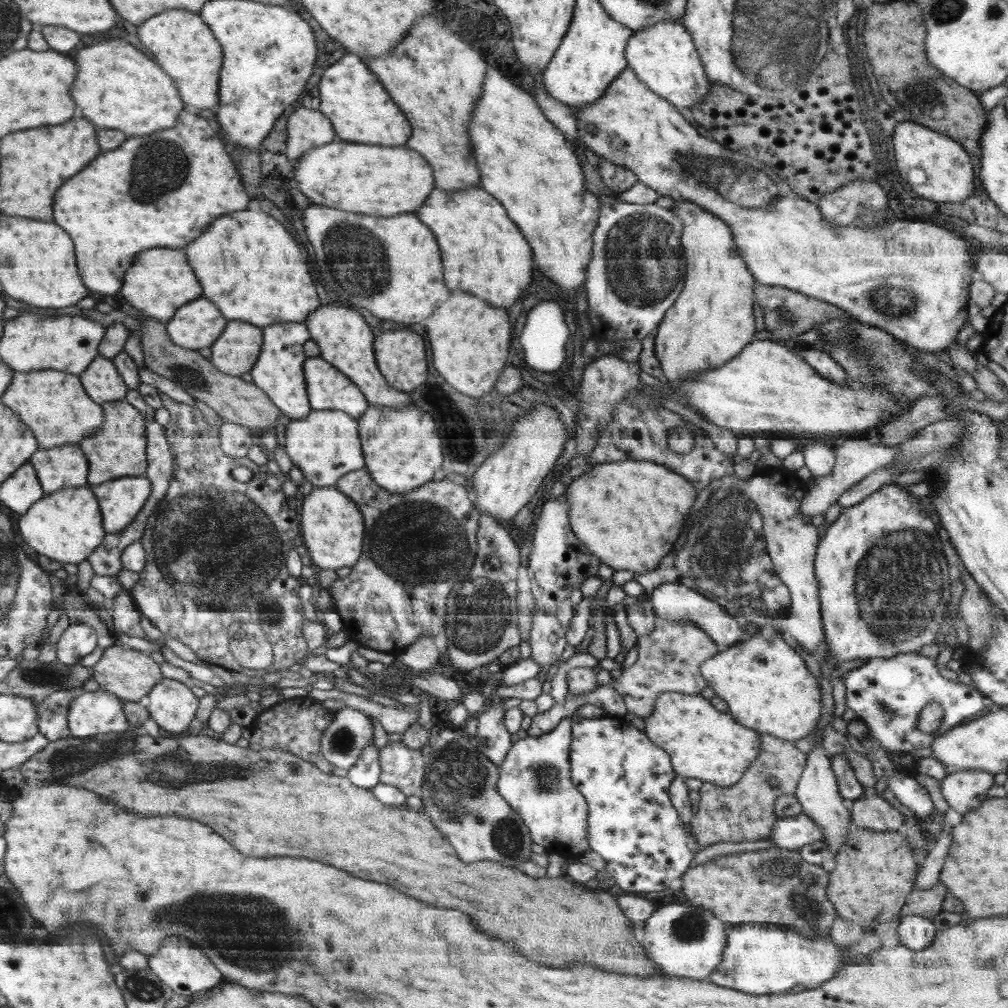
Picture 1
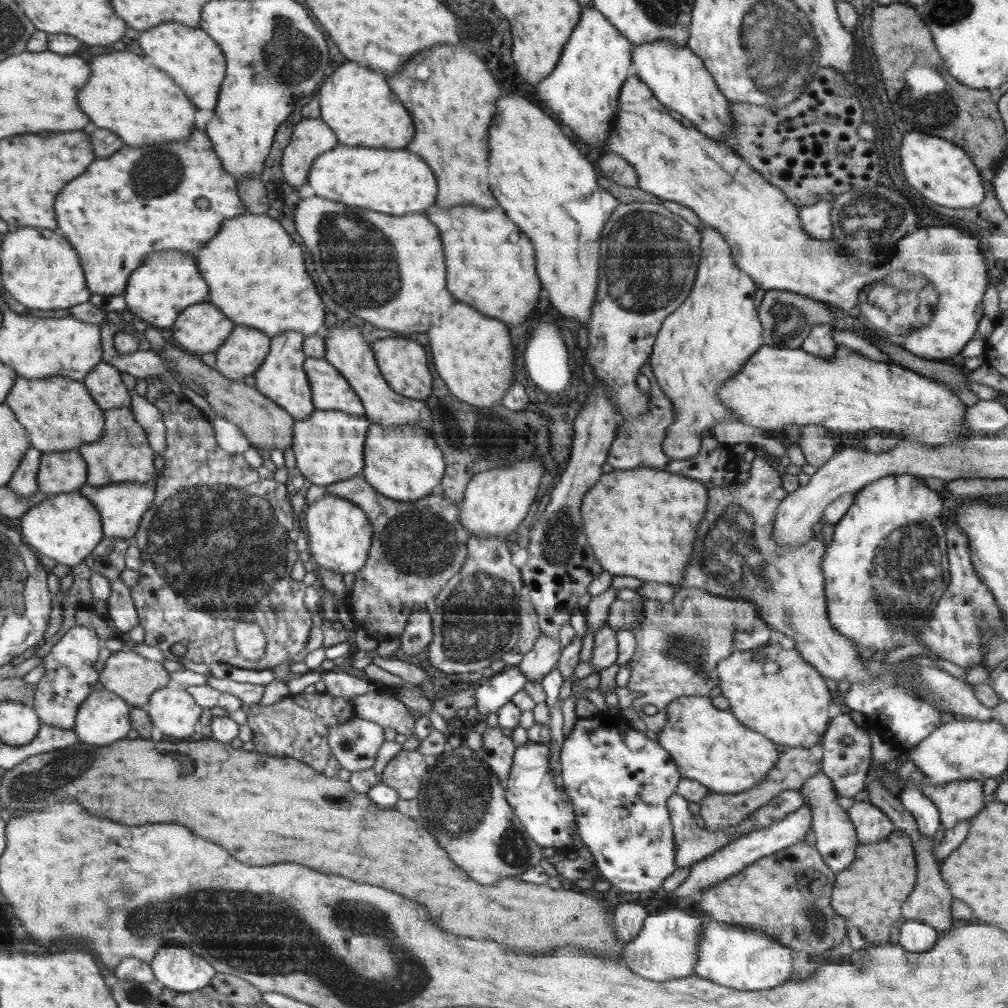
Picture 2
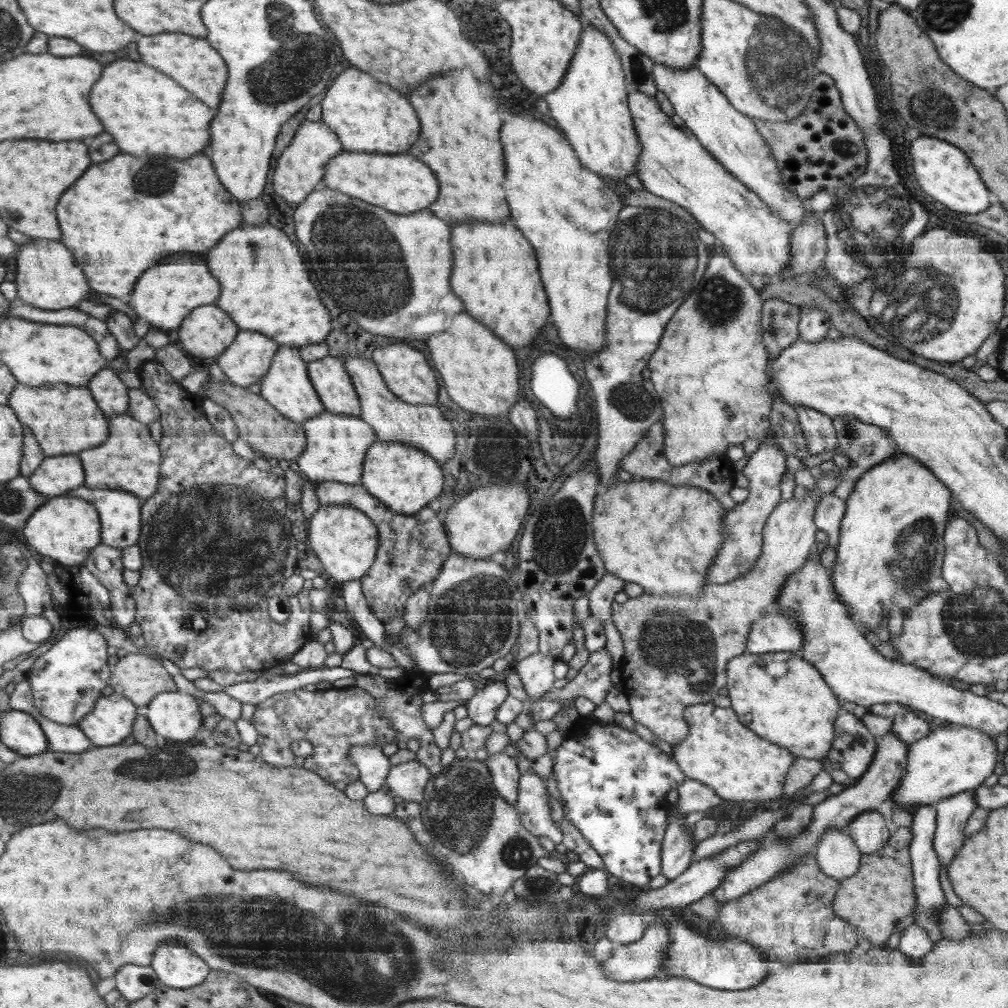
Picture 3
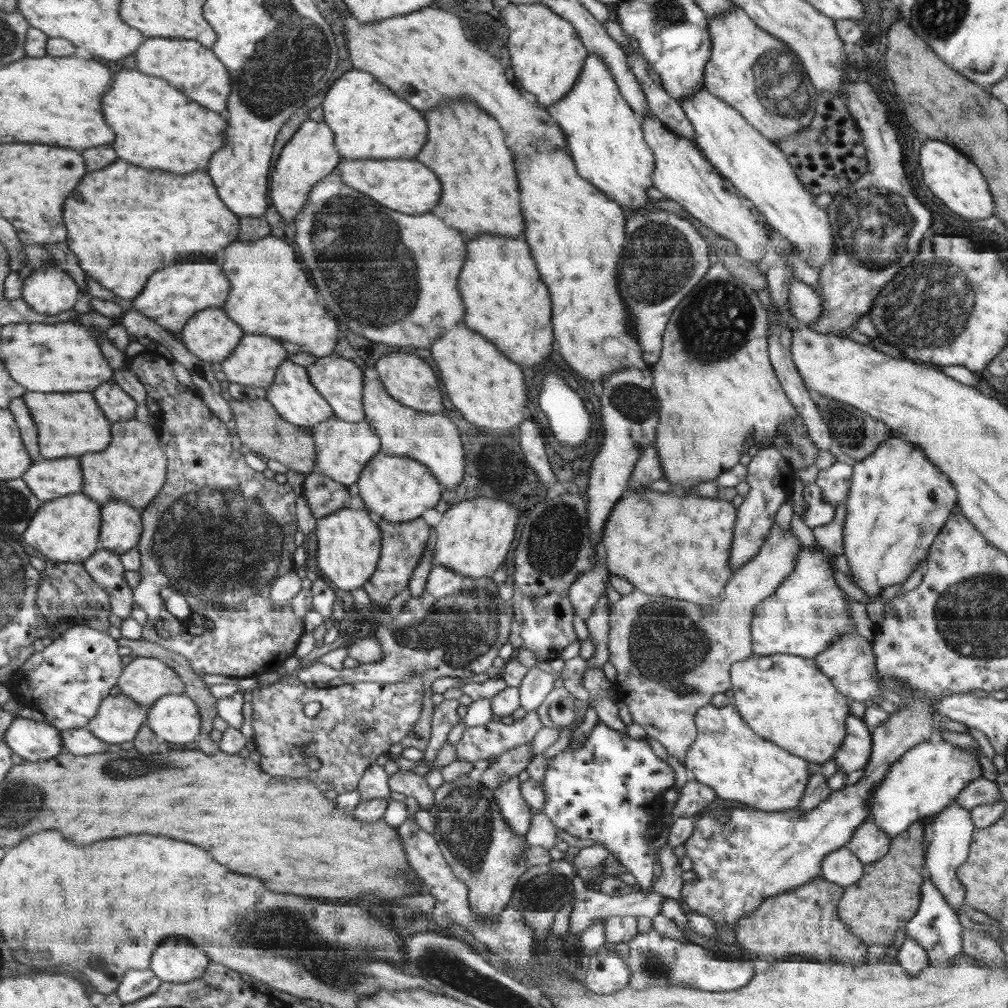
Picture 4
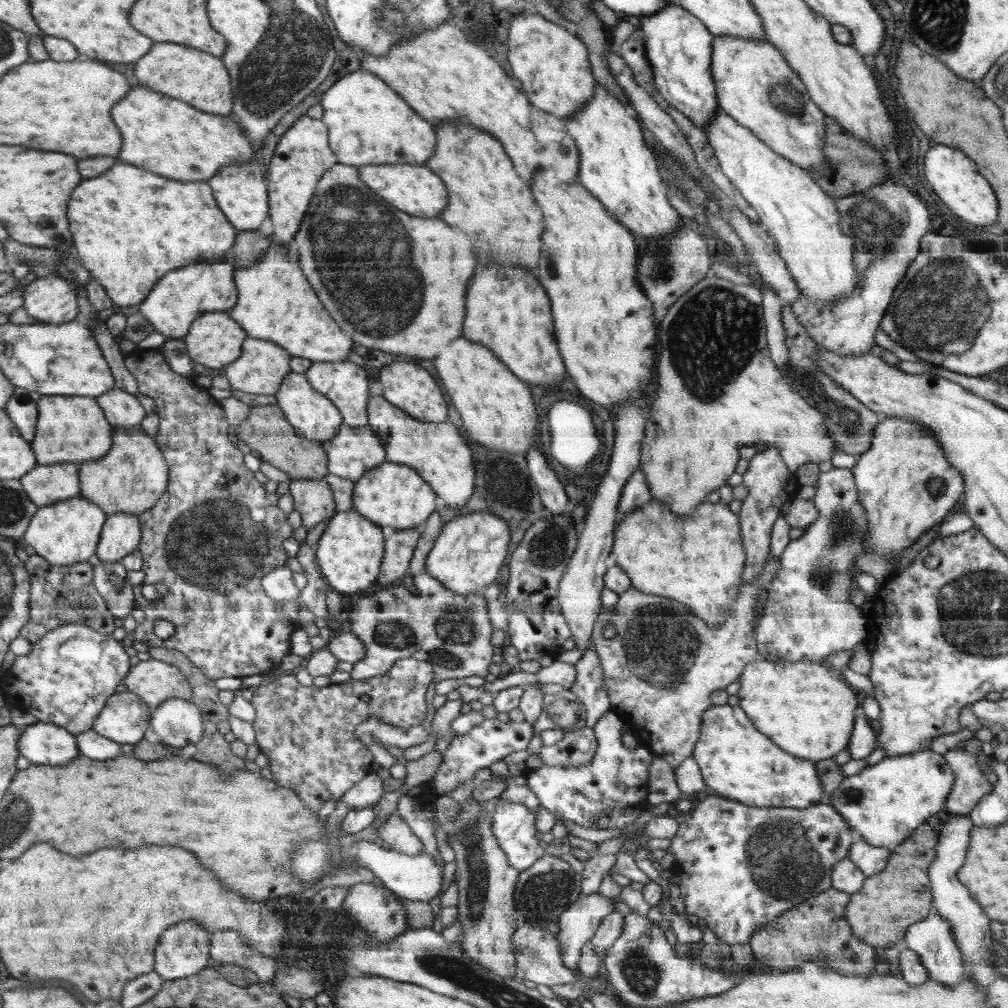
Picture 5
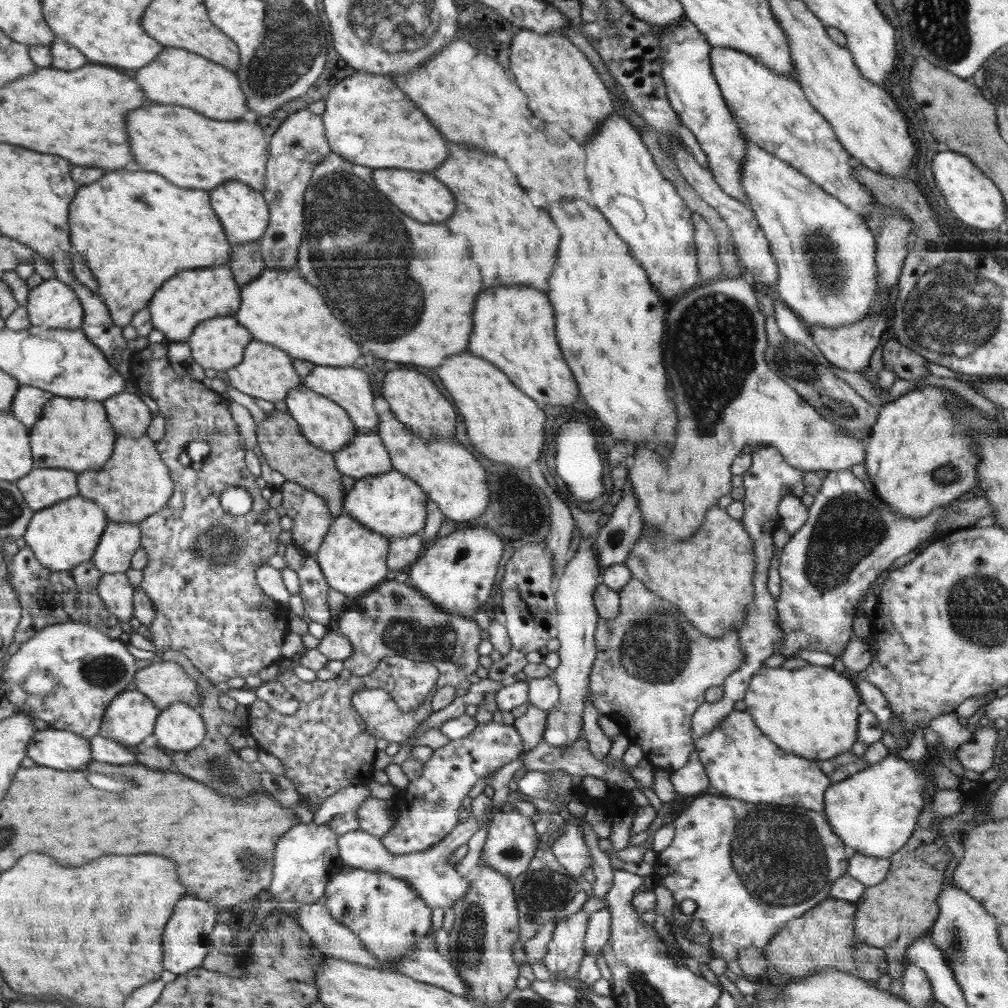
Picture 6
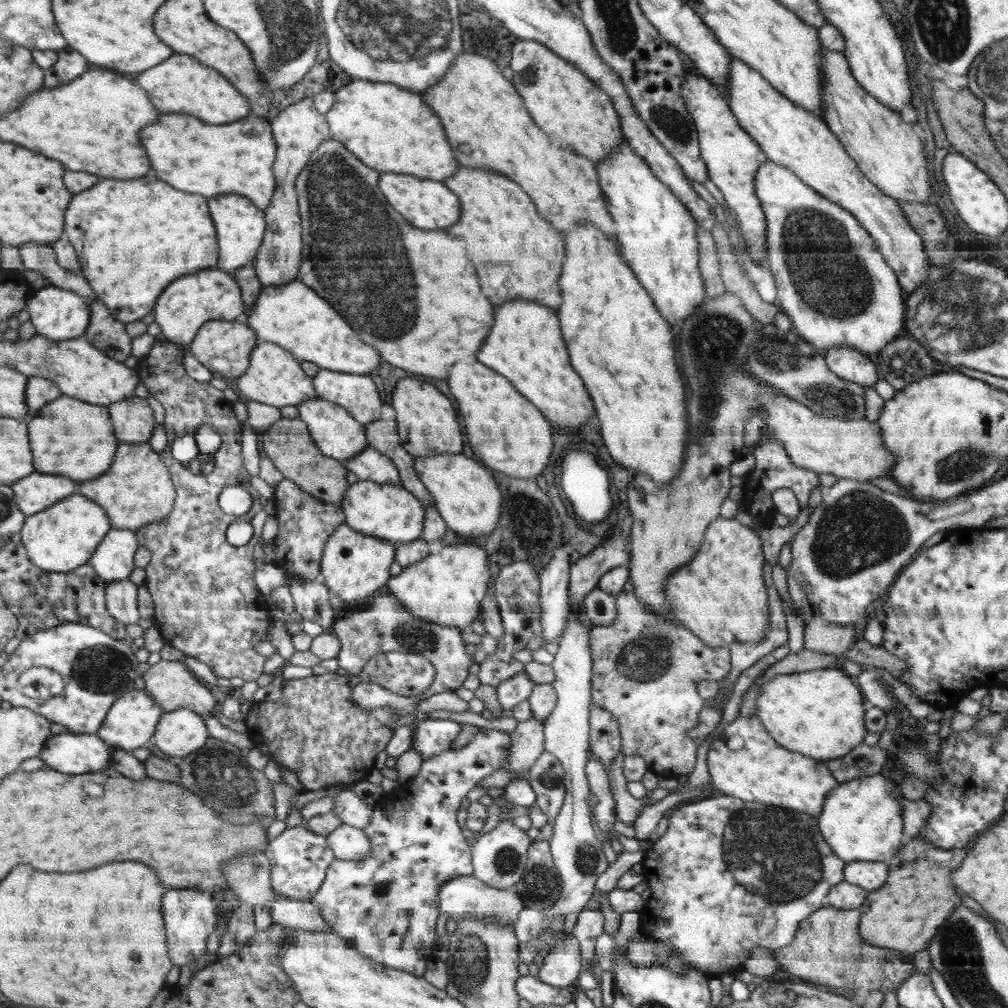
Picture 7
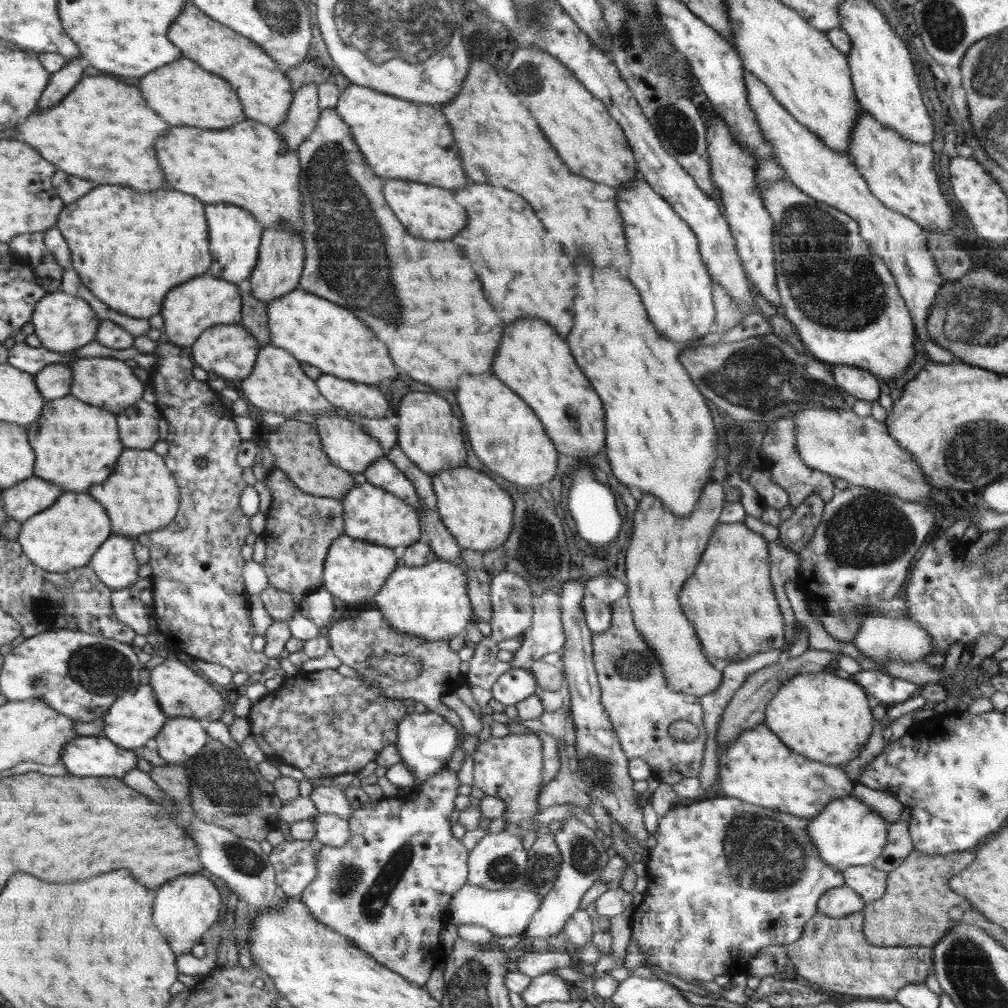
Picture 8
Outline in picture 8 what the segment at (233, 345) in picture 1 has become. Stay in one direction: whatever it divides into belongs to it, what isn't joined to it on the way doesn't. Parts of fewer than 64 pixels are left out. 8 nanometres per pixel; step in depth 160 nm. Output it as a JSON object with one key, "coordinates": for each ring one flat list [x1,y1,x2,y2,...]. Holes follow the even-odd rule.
{"coordinates":[[267,344,259,350,258,360,255,362,254,370,250,376,242,380,242,394,247,402,262,411,276,412,292,419,298,412,314,414,331,414,335,412,338,416,351,418,348,411,344,411,324,399,323,394,318,392,314,380,306,376,300,370,300,362,295,355,278,346]]}

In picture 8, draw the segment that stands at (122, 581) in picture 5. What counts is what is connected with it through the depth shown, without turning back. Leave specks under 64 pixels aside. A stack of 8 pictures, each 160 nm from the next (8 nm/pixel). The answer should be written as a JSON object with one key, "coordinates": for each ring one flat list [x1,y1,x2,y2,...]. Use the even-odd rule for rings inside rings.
{"coordinates":[[150,577,139,578,132,586,119,588,111,591,111,603,113,611,118,620,130,626,136,634,155,634,150,627,148,617,150,613,146,610,144,603,140,600,139,594,144,588,152,588,153,582]]}

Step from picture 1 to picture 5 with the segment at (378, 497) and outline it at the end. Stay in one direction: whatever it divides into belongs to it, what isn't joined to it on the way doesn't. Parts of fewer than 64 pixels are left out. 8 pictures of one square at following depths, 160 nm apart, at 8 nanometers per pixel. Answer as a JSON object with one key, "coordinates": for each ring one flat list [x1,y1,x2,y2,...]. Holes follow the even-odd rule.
{"coordinates":[[298,480,289,482,294,510,300,513,302,525,307,530,319,522,329,520,335,513,335,504,330,485,323,480],[421,527,390,530,383,566,381,566,381,573,379,574,378,588,392,584,394,580,398,580,400,576,406,574,420,535]]}

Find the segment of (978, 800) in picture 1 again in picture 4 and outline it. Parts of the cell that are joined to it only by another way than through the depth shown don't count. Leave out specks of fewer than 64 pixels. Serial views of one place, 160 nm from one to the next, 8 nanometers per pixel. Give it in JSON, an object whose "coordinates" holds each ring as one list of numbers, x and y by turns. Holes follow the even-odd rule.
{"coordinates":[[952,803,936,816,931,823,929,833,930,845,926,852,926,873,930,876,932,885,944,895,946,902,956,911,964,905,964,886,956,878,958,866,962,866,968,858,968,848,972,842,972,834,976,826,972,823,971,812]]}

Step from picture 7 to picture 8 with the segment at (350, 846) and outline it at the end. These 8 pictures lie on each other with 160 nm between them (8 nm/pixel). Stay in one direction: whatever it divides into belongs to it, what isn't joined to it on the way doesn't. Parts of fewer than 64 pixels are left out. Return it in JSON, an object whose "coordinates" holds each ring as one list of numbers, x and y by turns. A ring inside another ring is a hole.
{"coordinates":[[318,811,318,814,312,817,312,821,316,827,313,838,322,845,341,847,351,837,352,830,344,818]]}

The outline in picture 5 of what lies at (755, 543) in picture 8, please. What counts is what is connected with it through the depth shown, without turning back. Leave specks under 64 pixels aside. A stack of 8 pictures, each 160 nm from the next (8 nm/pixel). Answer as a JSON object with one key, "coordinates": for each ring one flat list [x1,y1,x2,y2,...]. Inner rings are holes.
{"coordinates":[[653,499,619,518,614,537,611,552,629,576,632,587,685,604,708,626,718,628,724,624,739,596,746,560,741,524,728,505,705,501,691,516,679,516]]}

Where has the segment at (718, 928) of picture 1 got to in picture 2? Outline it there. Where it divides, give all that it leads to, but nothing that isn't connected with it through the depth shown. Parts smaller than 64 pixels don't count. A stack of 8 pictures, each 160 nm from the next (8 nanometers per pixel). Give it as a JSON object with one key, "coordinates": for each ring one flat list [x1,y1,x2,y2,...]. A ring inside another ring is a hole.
{"coordinates":[[672,908,658,911,646,918,639,936,623,948,622,962,642,978,653,981,667,981,695,974,695,962,699,957,697,944,699,930,704,918,690,915,684,909]]}

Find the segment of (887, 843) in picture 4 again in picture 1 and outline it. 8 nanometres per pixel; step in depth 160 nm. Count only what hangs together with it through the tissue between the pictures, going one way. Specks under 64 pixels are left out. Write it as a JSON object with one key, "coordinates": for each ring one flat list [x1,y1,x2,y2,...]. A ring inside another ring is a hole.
{"coordinates":[[873,794,853,802,851,823,878,832,900,831,906,817,882,796]]}

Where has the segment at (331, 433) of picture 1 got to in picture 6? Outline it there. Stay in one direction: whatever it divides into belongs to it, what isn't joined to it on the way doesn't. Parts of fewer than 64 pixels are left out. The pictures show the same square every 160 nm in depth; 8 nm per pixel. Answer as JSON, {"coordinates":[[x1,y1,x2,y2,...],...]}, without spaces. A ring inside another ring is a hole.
{"coordinates":[[377,432,357,433,334,457,340,472,356,480,393,469,390,451]]}

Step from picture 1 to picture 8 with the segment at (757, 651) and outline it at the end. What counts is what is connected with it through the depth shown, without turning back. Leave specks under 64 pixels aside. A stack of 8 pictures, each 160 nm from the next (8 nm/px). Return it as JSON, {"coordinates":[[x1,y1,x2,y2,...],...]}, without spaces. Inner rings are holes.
{"coordinates":[[827,669,815,674,800,674,786,681,783,688,778,690,769,702,764,724,771,731,780,734,780,738,784,738,784,742,788,742,788,746,792,746,792,750,796,750,798,754,804,754,806,758,816,758,818,762,828,765,844,767,854,761,867,747,871,738,872,722,874,718,868,706,864,687,854,684,854,680,850,682,840,678,833,669]]}

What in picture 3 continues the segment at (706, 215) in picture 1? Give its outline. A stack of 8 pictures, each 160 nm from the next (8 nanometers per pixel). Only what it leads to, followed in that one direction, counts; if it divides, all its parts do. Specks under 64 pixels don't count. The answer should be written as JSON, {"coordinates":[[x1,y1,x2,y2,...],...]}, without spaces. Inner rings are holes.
{"coordinates":[[714,245,712,254,707,274,696,285,692,298,684,300,663,328,662,339,647,365,651,372,650,385,655,387,662,400,663,451,672,466,684,466,692,461,725,454,730,446,742,444,748,438,762,442,769,427,772,407,772,396,767,387,770,352,766,352,767,346,762,344,762,300,726,253]]}

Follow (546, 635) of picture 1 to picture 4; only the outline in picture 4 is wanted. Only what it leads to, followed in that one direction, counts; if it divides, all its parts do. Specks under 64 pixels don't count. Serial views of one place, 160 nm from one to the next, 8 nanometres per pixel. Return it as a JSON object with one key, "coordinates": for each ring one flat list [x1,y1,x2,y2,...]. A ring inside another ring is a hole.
{"coordinates":[[536,665,528,668,518,688,521,707,527,713,536,710,544,702,546,694,552,690,552,684,554,678,550,673,541,671]]}

